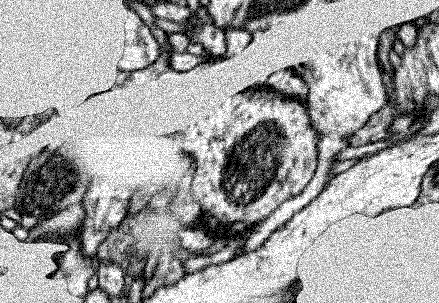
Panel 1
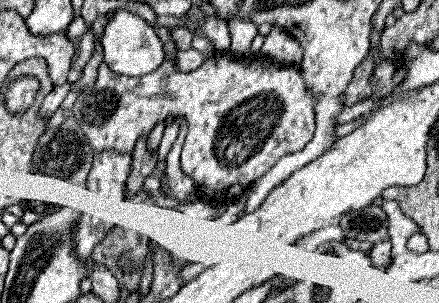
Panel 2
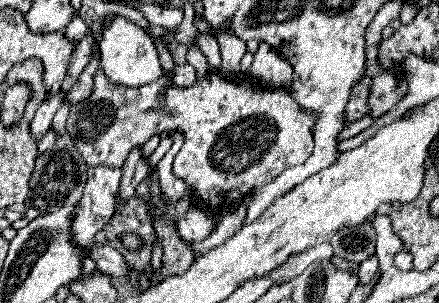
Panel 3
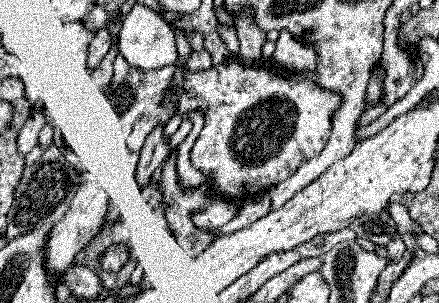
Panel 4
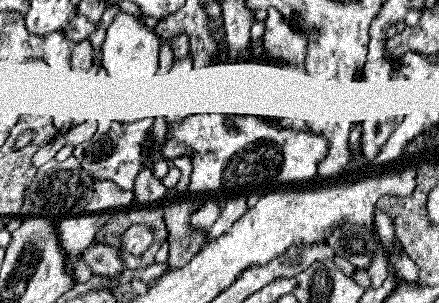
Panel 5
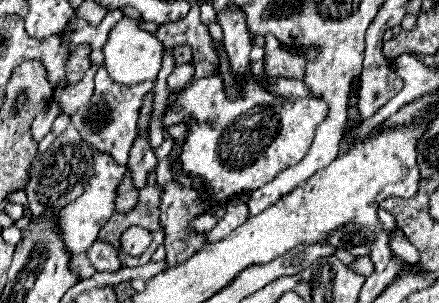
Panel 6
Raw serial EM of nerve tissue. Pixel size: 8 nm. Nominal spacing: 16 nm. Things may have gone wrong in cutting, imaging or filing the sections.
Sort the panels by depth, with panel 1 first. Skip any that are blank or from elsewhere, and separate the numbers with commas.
1, 2, 3, 4, 5, 6

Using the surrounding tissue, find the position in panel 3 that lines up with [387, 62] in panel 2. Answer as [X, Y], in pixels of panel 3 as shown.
[386, 76]

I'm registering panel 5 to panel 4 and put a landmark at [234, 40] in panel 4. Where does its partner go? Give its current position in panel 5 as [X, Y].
[221, 29]

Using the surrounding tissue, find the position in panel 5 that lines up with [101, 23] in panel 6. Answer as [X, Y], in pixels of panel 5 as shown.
[100, 19]

